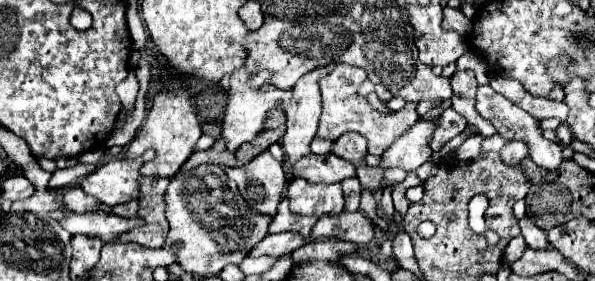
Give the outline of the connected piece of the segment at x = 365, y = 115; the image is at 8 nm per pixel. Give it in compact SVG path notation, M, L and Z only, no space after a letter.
M336 63L330 69L330 73L320 79L322 117L320 117L318 137L326 139L326 141L336 141L340 135L344 135L348 131L356 131L356 133L360 133L368 139L368 151L372 155L382 155L386 151L386 147L390 147L392 139L396 139L396 135L404 133L412 123L416 123L416 119L418 119L416 103L408 103L404 109L394 111L394 113L376 111L368 103L366 97L358 95L358 89L364 81L366 81L366 71L364 69L344 65L344 63Z

